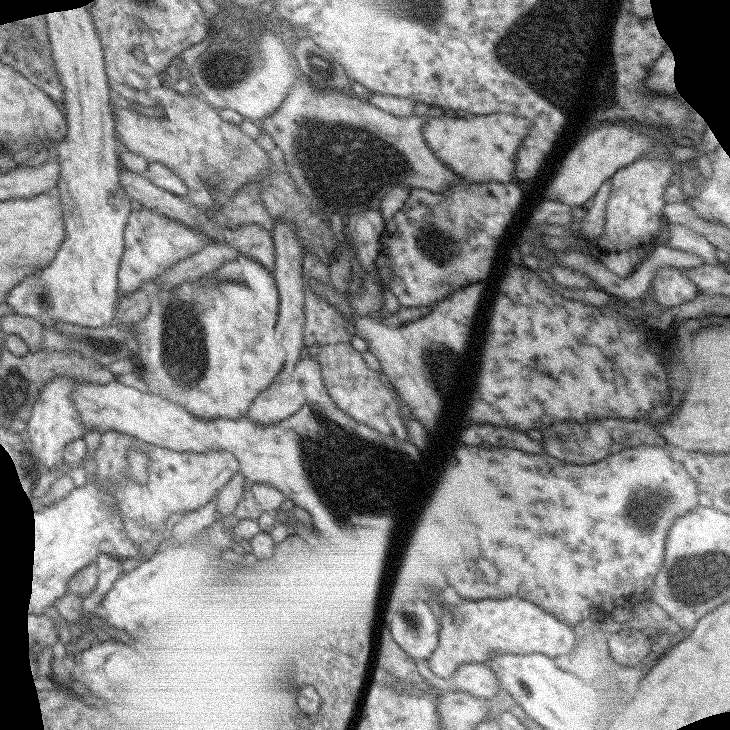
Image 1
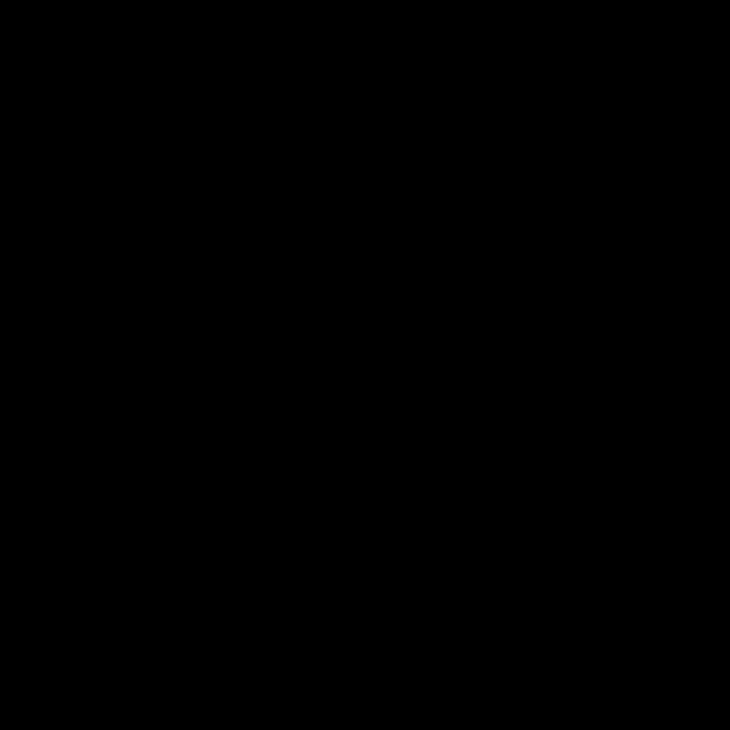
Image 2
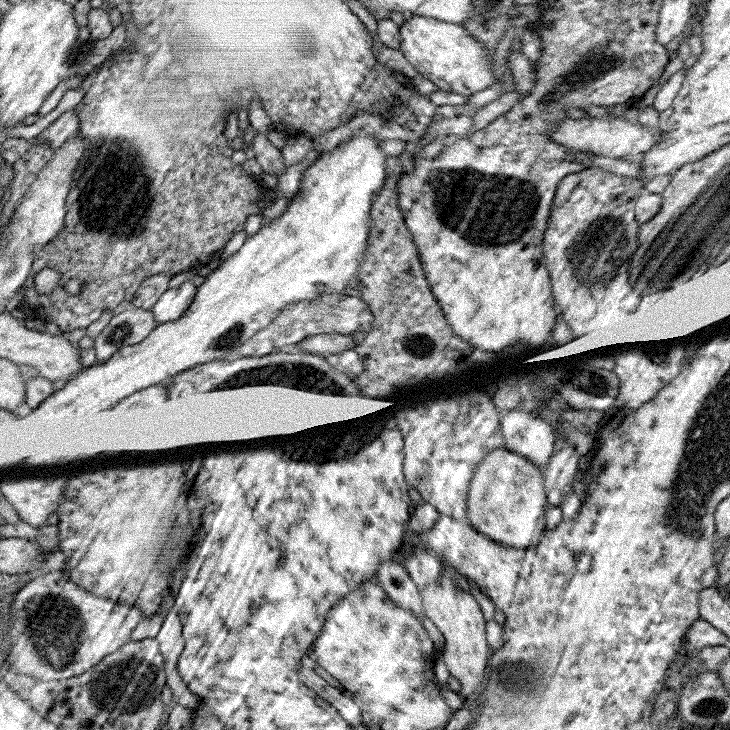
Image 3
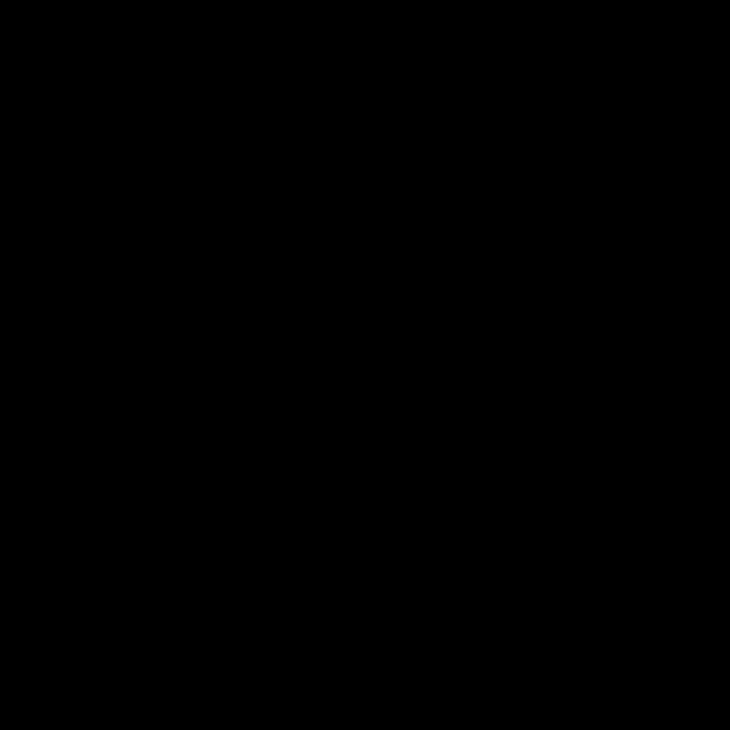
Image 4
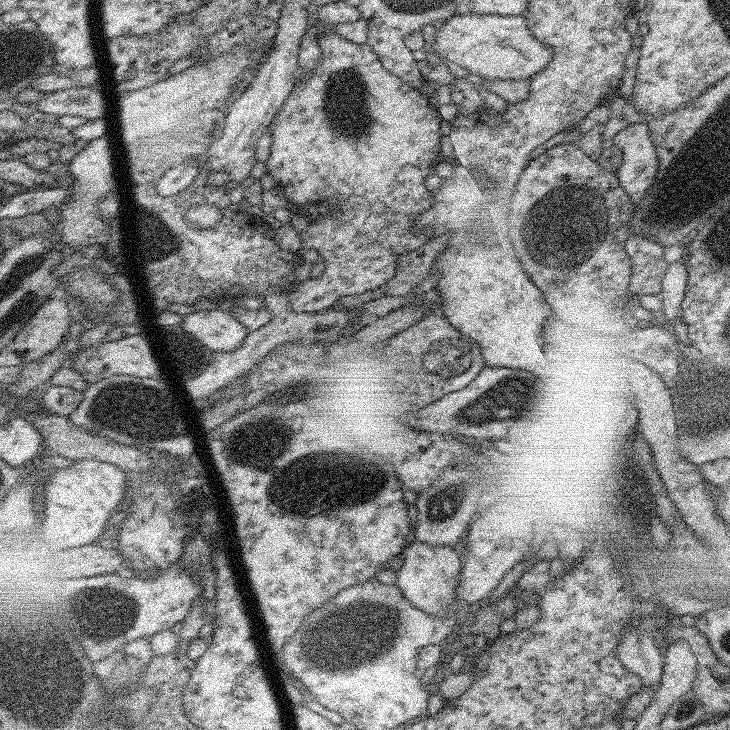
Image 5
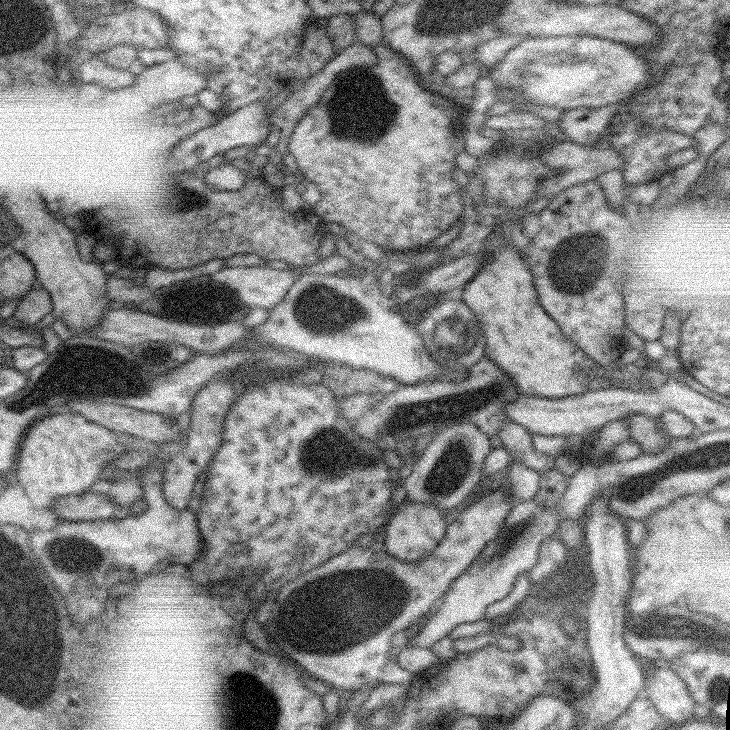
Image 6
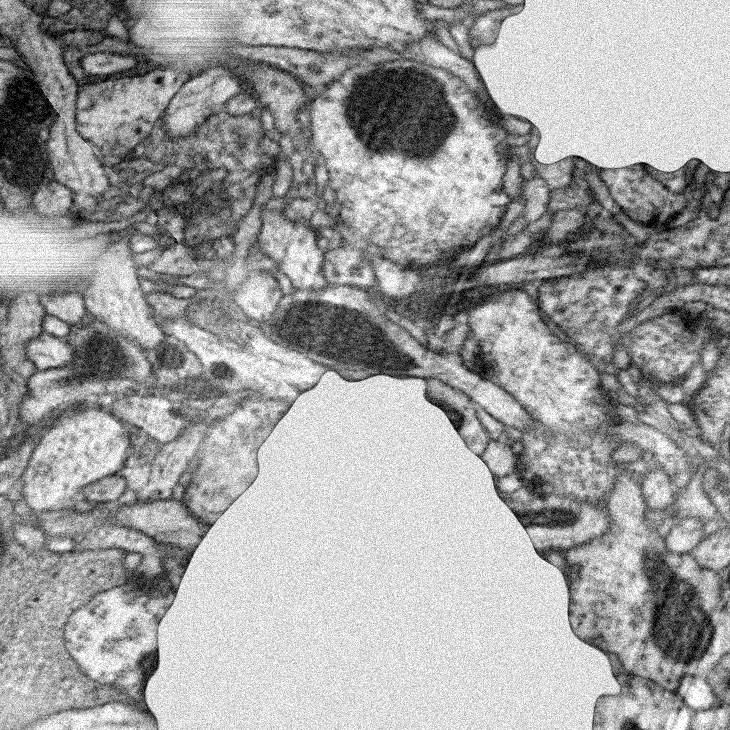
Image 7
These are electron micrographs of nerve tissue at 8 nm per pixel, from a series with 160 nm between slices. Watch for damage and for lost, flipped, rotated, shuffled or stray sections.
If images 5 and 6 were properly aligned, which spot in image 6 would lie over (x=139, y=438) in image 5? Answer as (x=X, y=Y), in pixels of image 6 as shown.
(x=106, y=393)

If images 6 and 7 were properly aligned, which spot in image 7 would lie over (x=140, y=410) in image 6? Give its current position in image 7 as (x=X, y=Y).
(x=150, y=403)

